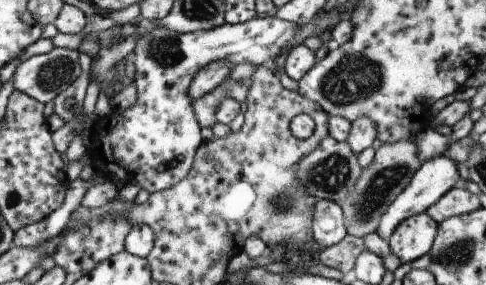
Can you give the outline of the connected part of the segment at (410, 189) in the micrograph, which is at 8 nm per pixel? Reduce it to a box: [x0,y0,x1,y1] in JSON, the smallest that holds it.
[375,155,459,242]

